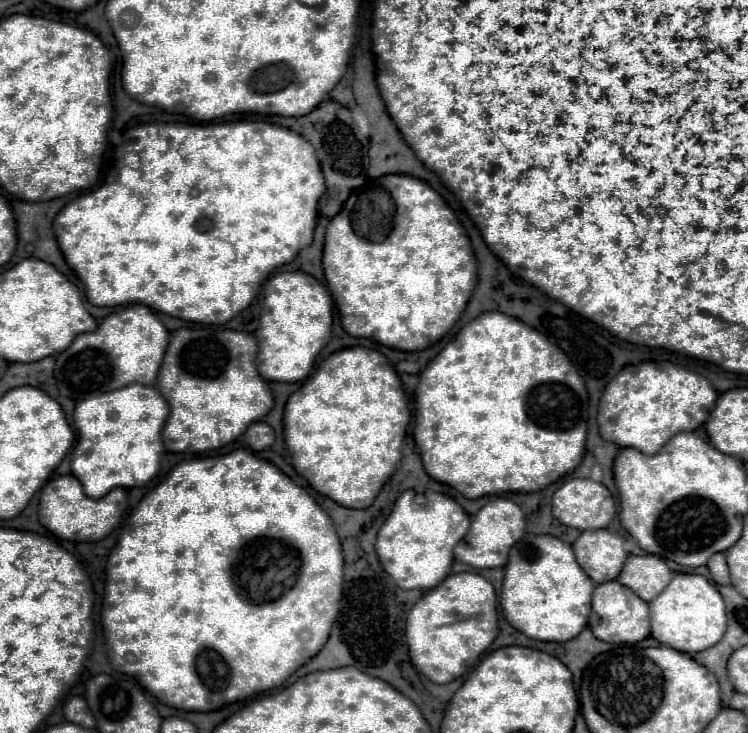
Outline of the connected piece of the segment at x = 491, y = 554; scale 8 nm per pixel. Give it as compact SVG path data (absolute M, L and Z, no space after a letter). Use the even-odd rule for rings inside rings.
M496 497L492 501L488 501L474 517L472 517L472 525L466 533L466 537L456 545L454 549L454 557L466 565L472 565L476 569L492 569L492 567L504 567L506 559L508 559L508 551L512 549L512 545L516 541L522 539L524 535L524 527L526 527L526 519L522 509L510 501L510 499L502 499Z

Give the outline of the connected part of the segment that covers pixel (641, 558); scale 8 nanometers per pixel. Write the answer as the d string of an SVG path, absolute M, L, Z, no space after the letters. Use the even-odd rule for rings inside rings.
M630 555L618 581L640 599L652 601L668 585L672 575L668 565L656 555Z

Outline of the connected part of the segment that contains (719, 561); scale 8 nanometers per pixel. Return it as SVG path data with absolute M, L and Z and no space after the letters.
M714 553L714 555L708 559L708 569L710 569L712 579L714 579L718 585L728 585L728 583L730 583L728 565L726 565L726 559L724 559L724 553Z

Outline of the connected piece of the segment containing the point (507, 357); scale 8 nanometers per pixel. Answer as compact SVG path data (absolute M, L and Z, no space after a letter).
M486 311L472 319L468 325L460 329L454 341L450 341L430 363L428 367L420 373L420 383L416 387L416 421L414 421L414 441L416 447L420 449L422 463L426 473L440 481L450 485L452 489L460 491L466 499L478 499L484 495L496 495L496 493L532 493L540 491L564 475L572 473L584 455L584 443L586 443L586 419L588 419L588 403L584 401L588 397L584 381L580 381L580 375L576 369L572 369L572 363L568 361L566 353L548 341L544 333L528 327L526 323L504 315L500 311Z

